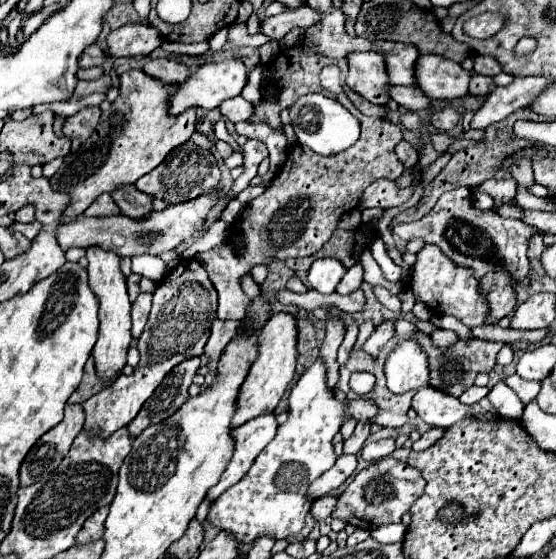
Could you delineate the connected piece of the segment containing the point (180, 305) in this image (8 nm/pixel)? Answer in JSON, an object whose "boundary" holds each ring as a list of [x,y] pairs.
{"boundary":[[[185,260],[179,262],[175,268],[171,268],[165,274],[165,278],[157,284],[157,290],[153,292],[153,306],[149,312],[149,320],[145,324],[143,334],[139,336],[137,346],[141,352],[139,366],[131,376],[119,376],[109,388],[101,390],[99,394],[83,402],[83,408],[87,412],[85,430],[91,430],[93,434],[99,436],[107,436],[127,426],[135,418],[143,402],[173,370],[173,356],[177,366],[183,360],[203,354],[203,346],[209,338],[209,330],[215,316],[217,316],[217,290],[209,280],[207,270],[197,260]]]}

